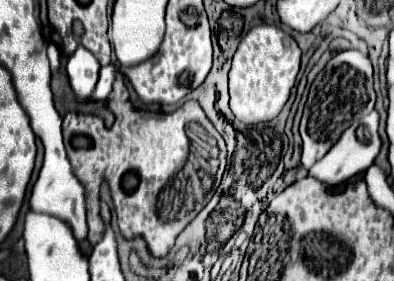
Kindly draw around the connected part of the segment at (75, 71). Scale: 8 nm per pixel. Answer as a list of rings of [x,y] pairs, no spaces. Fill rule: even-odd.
[[[77,49],[67,61],[67,75],[71,89],[79,103],[89,103],[99,79],[99,61],[87,49]]]

